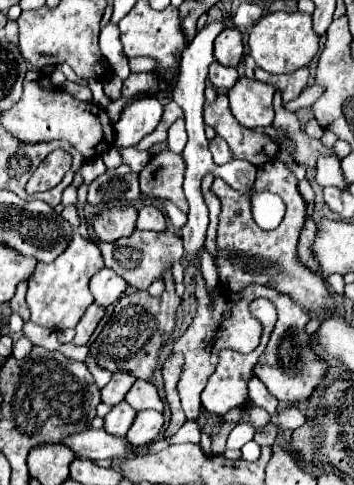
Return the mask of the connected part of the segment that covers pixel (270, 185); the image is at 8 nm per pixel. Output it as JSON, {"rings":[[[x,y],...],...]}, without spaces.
{"rings":[[[279,160],[267,162],[257,170],[255,190],[277,192],[287,202],[287,214],[281,226],[277,226],[277,230],[265,232],[255,224],[245,194],[237,194],[221,178],[215,178],[215,182],[211,184],[211,192],[221,200],[221,214],[219,214],[219,228],[217,228],[217,248],[219,248],[217,268],[219,268],[221,284],[225,284],[225,288],[229,288],[231,292],[239,292],[243,290],[243,286],[247,286],[247,282],[269,282],[269,286],[291,296],[297,304],[307,308],[311,316],[317,316],[317,312],[321,312],[325,304],[335,308],[325,280],[319,274],[307,270],[295,256],[297,238],[305,222],[305,200],[297,192],[295,174],[291,174]]]}

